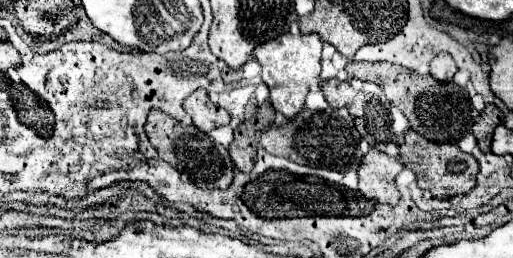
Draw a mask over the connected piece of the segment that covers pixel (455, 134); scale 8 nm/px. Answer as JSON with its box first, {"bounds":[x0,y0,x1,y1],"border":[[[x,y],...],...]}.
{"bounds":[368,62,476,144],"border":[[[388,62],[368,64],[368,80],[378,82],[378,86],[384,88],[390,104],[402,110],[410,122],[410,128],[416,134],[424,136],[426,140],[432,140],[436,144],[444,144],[444,142],[456,144],[462,136],[470,134],[470,128],[474,126],[476,112],[470,106],[462,88],[456,86],[456,92],[454,92],[454,82],[446,86],[434,80],[432,76],[420,76],[412,70],[406,70],[402,66],[388,64]]]}

